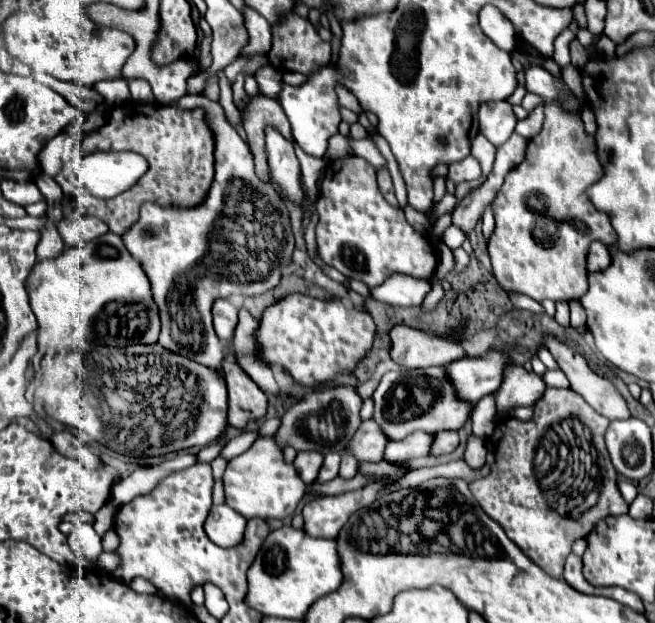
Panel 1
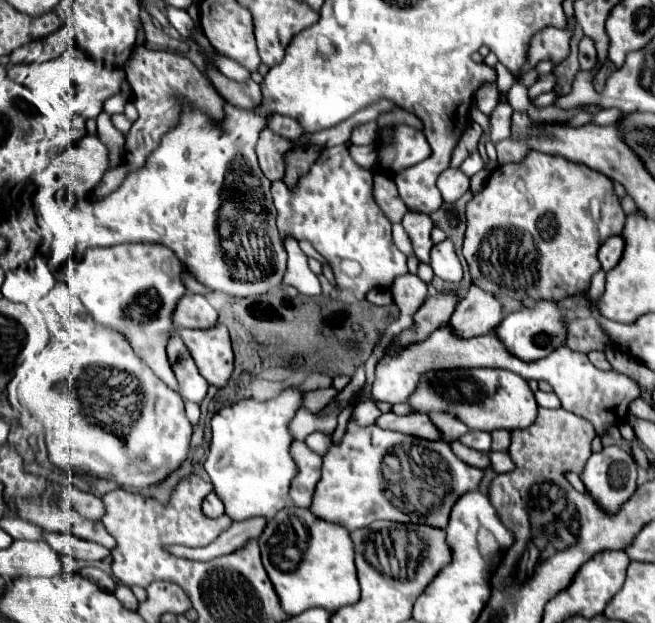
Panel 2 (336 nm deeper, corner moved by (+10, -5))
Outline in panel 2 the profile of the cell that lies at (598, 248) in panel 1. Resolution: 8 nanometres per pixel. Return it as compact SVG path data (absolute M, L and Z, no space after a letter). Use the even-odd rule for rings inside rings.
M614 236L614 238L608 238L600 252L598 252L598 258L600 258L600 264L602 264L602 270L612 270L620 258L622 258L622 252L624 252L624 240L622 236Z

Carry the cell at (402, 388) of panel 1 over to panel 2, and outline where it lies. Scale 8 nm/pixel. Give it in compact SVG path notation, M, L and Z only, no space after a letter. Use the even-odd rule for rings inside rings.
M440 370L420 376L420 386L412 394L410 404L418 412L450 412L468 424L470 430L492 432L498 428L528 428L536 420L538 404L528 382L508 370Z

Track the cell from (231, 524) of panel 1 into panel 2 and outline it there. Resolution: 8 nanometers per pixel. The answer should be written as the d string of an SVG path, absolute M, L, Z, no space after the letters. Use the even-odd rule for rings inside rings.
M210 492L210 494L206 496L202 508L204 508L204 514L210 516L210 518L218 518L218 516L224 514L224 504L222 504L220 498L216 496L216 492Z

